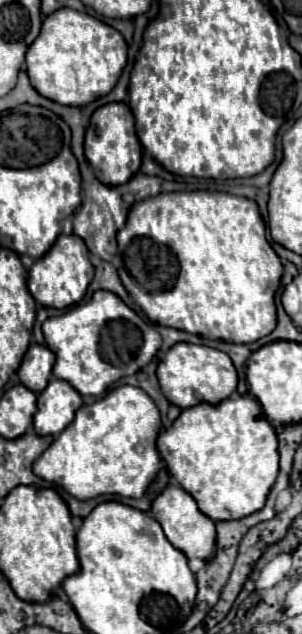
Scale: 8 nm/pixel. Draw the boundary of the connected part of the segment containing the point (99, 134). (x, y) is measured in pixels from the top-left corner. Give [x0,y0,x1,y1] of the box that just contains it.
[86,103,142,185]

